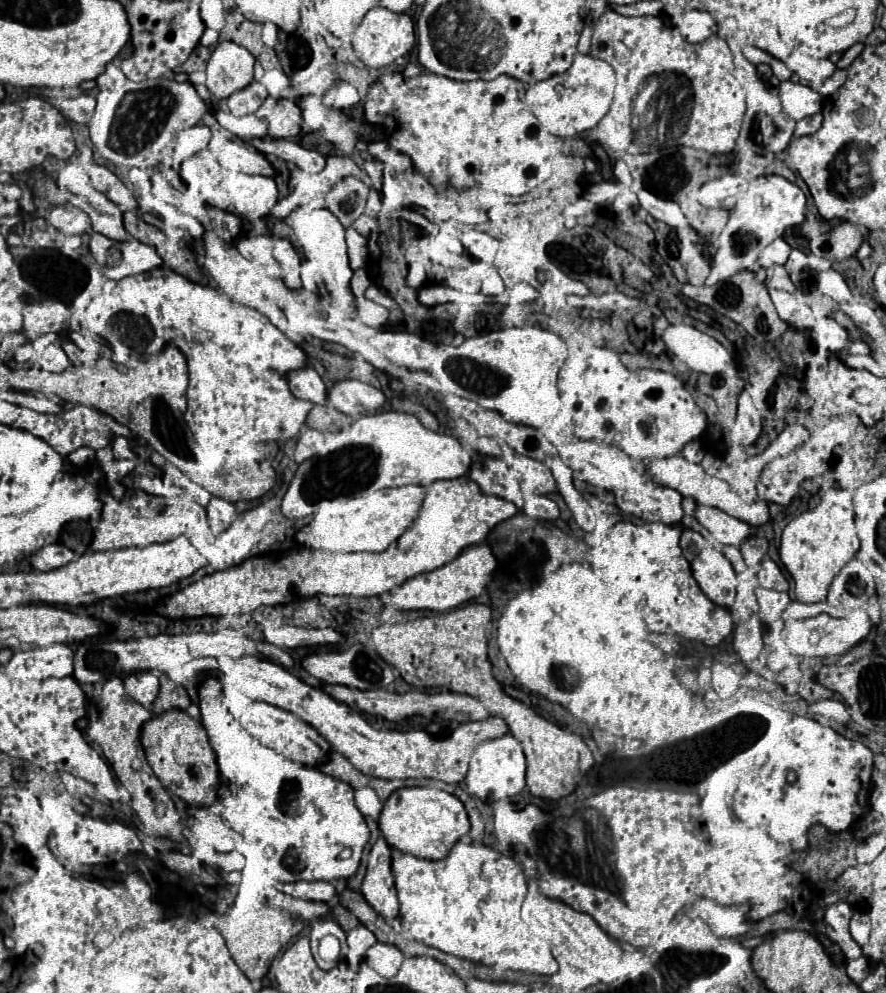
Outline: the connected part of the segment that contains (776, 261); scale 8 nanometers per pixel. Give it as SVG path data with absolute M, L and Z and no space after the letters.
M775 239L761 251L761 257L757 257L757 267L773 269L775 265L785 265L789 259L789 253L791 253L791 247L783 239Z

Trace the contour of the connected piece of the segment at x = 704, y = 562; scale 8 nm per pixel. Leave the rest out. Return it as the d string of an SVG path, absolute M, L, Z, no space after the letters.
M703 549L693 561L693 577L699 589L723 609L733 611L733 601L737 595L737 573L731 561L719 549Z

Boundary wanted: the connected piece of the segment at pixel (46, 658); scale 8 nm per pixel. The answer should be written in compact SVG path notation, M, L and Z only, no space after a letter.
M61 643L41 649L15 651L11 661L5 665L5 673L17 681L67 677L73 673L73 649Z

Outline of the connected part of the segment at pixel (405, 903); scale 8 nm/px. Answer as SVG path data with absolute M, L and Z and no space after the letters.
M457 841L439 861L425 861L403 853L393 859L391 869L407 937L485 965L501 965L537 975L553 975L557 971L559 965L551 951L533 949L537 941L521 919L521 905L525 903L529 883L521 861L515 857L501 855L483 843Z

